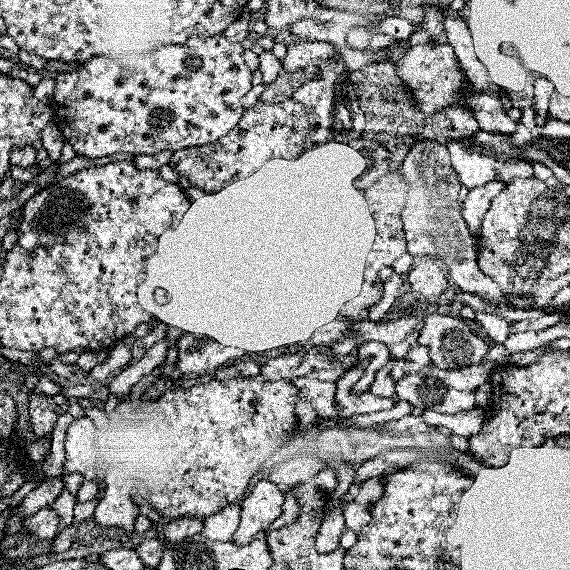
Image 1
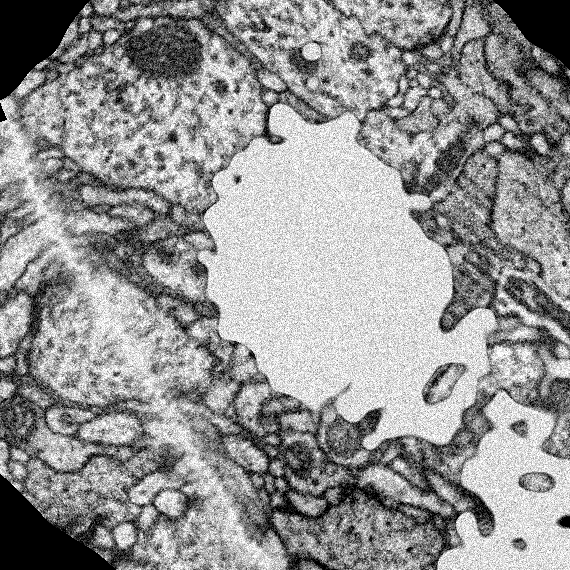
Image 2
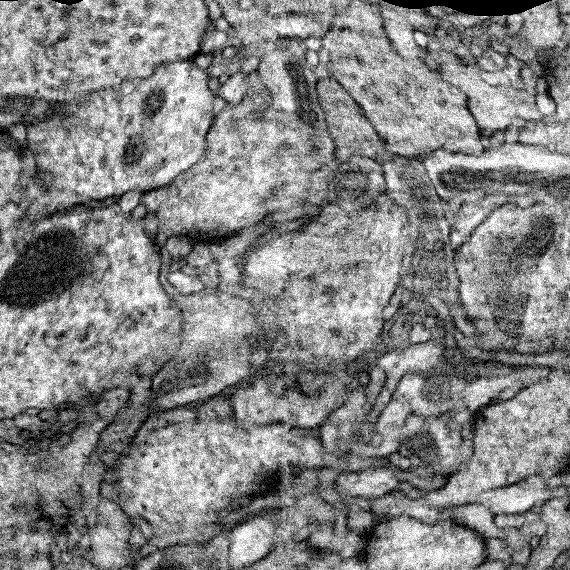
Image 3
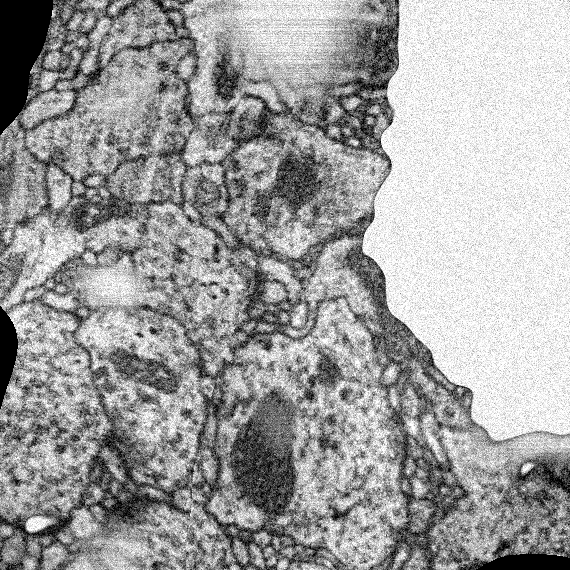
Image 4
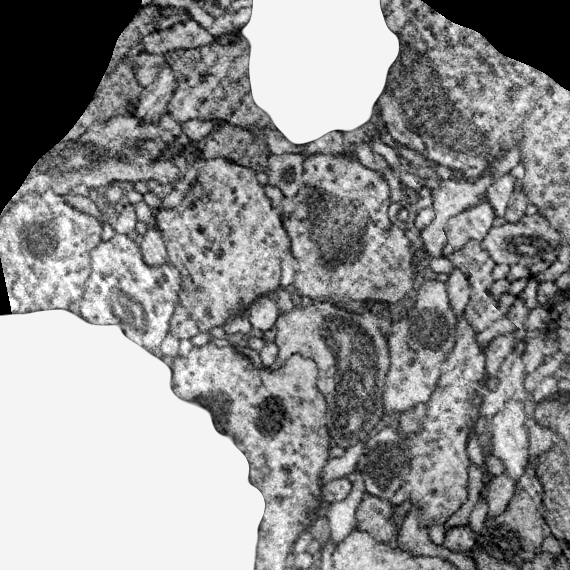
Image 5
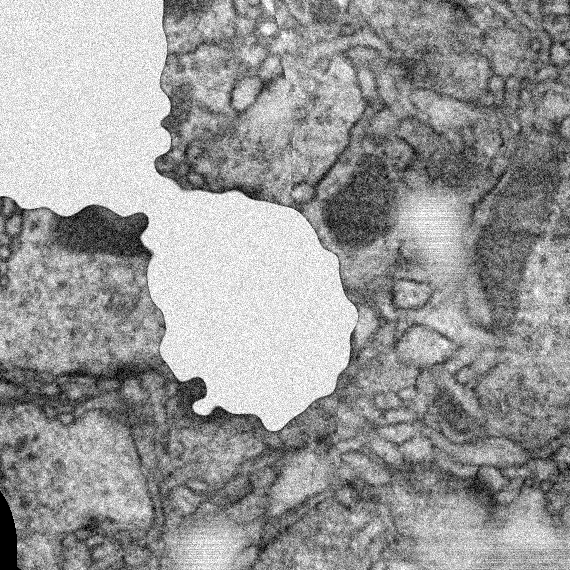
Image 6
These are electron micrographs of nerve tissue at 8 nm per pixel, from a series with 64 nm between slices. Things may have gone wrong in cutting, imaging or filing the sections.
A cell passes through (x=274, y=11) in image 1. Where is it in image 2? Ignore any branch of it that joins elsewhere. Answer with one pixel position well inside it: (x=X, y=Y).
(x=473, y=70)

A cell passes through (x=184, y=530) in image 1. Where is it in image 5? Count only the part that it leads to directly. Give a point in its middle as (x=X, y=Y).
(x=501, y=489)

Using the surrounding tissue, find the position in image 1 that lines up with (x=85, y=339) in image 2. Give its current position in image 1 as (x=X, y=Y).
(x=189, y=448)

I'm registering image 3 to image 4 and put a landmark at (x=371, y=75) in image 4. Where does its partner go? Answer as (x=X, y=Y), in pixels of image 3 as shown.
(x=467, y=318)

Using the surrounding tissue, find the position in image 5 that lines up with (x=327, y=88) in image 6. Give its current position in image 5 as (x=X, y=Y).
(x=218, y=190)

